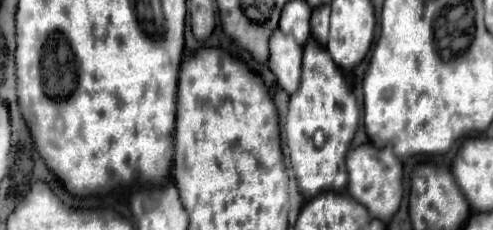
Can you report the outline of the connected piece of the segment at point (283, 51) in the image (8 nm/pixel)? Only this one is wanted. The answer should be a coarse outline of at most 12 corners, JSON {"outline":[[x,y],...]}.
{"outline":[[279,28],[269,40],[269,68],[293,94],[303,48]]}

